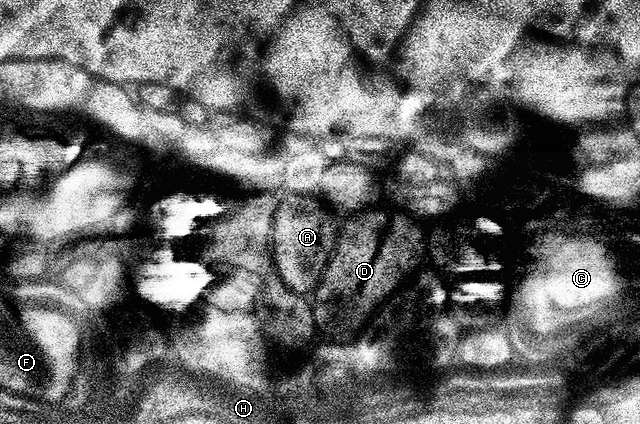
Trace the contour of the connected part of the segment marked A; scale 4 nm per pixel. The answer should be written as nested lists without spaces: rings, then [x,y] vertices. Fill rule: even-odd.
[[[285,195],[281,199],[274,214],[274,222],[270,229],[270,259],[276,265],[276,273],[280,280],[292,292],[308,294],[320,282],[332,250],[338,239],[337,225],[332,225],[329,209],[315,195]],[[317,200],[317,201],[316,201]]]

